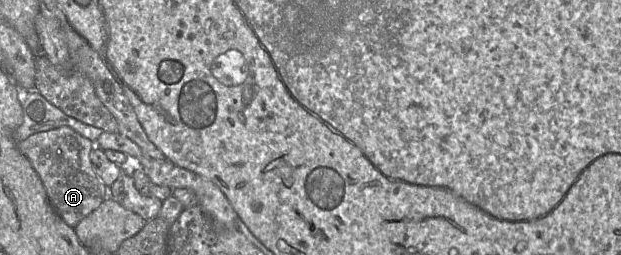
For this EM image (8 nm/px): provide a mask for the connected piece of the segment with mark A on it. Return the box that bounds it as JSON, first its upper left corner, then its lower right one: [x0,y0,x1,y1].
[18,126,108,228]

